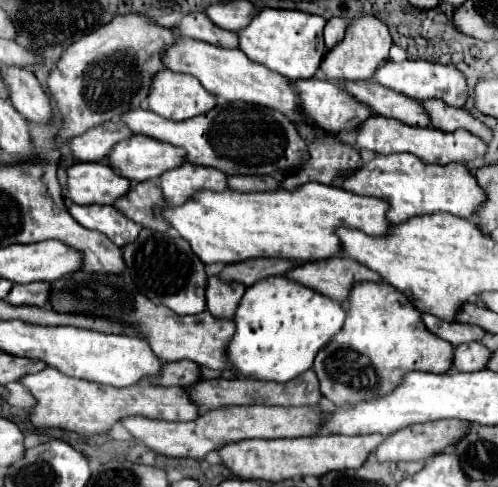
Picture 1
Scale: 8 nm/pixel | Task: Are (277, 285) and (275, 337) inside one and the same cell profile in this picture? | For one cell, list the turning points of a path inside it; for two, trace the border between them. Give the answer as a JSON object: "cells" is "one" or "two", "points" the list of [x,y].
{"cells":"one","points":[[288,329],[276,338]]}

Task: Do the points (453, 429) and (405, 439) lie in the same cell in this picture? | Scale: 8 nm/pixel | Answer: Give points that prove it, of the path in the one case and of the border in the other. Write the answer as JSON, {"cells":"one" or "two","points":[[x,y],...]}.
{"cells":"one","points":[[451,432]]}

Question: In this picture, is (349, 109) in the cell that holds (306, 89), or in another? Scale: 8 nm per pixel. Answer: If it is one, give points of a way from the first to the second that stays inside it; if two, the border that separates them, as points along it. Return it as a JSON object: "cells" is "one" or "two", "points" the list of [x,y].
{"cells":"one","points":[[328,93]]}

